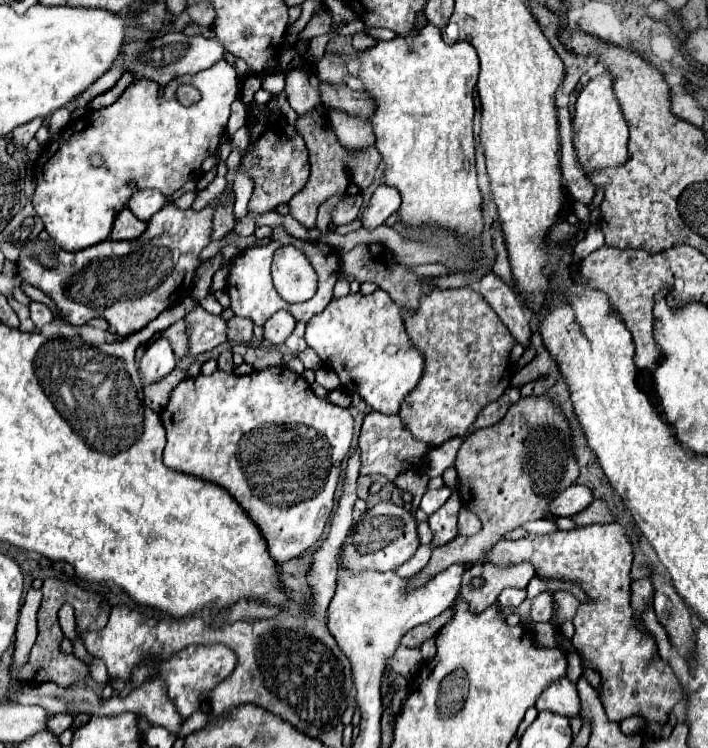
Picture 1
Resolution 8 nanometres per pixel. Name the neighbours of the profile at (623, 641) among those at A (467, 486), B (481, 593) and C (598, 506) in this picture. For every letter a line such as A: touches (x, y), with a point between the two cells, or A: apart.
A: touches (493, 547)
B: touches (515, 562)
C: touches (596, 523)

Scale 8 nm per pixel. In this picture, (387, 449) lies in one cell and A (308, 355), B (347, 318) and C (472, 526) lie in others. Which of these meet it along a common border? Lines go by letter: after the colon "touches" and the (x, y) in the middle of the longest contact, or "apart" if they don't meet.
A: apart
B: touches (384, 413)
C: apart

